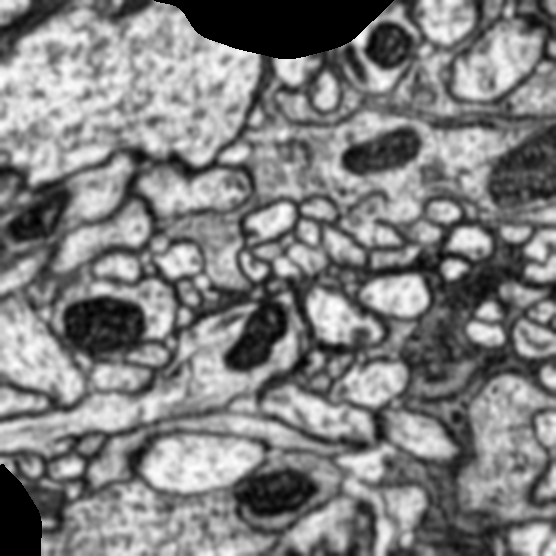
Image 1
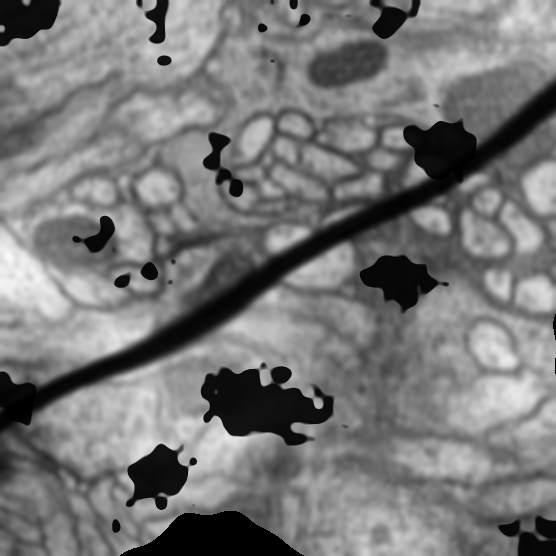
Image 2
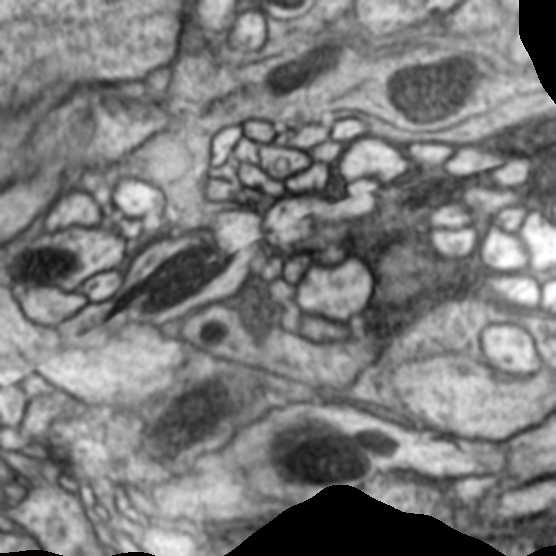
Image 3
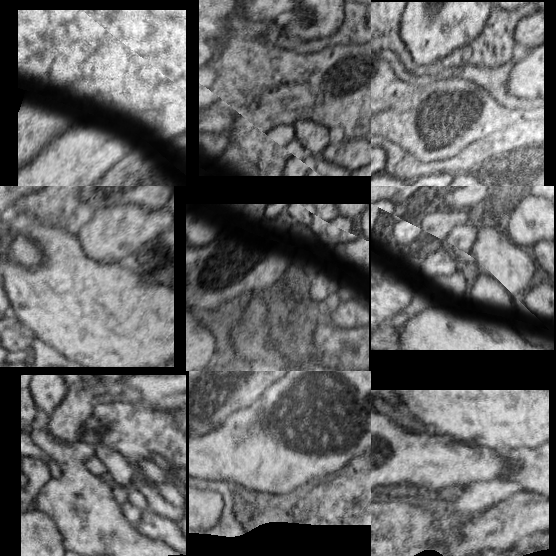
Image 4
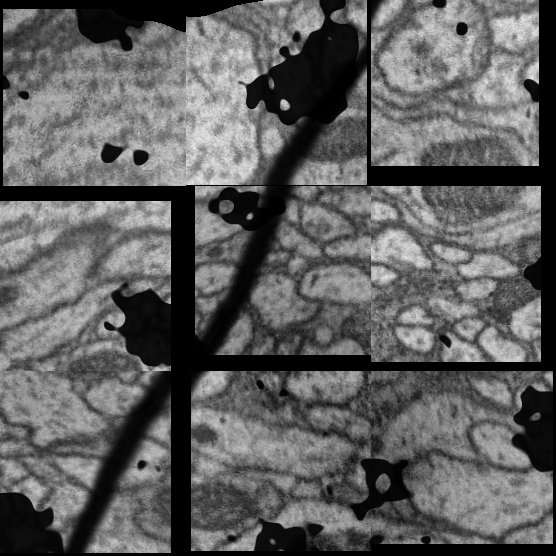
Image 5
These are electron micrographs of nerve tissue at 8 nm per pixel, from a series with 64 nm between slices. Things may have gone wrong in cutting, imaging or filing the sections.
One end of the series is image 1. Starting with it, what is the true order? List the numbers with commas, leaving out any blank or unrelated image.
1, 2, 5, 3, 4

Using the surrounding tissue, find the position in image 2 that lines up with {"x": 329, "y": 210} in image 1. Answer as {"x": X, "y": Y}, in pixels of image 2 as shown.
{"x": 305, "y": 124}

